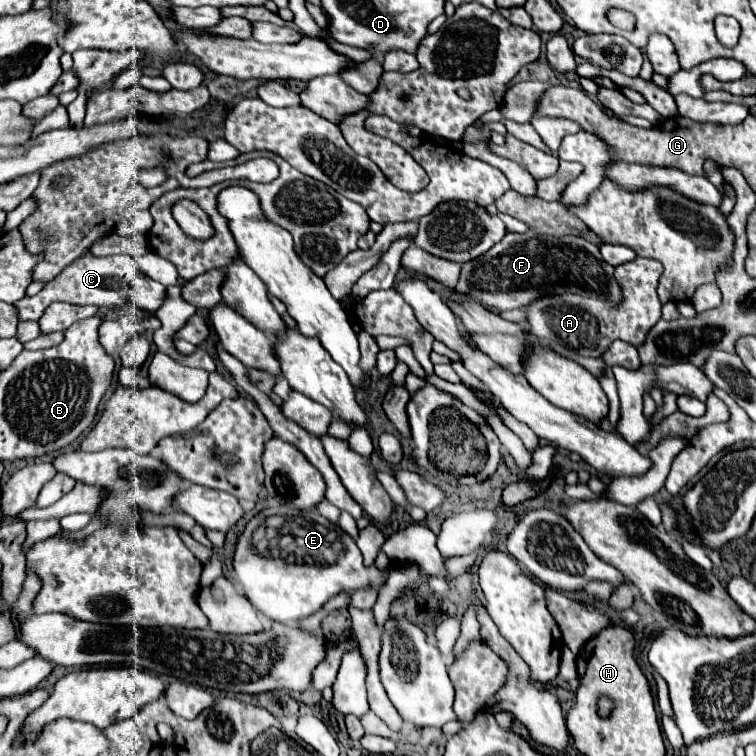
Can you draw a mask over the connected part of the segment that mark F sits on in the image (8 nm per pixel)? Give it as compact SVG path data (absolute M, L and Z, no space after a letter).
M508 233L494 249L464 263L456 291L474 297L490 309L524 309L548 295L588 295L610 305L622 303L622 287L614 277L614 267L606 263L596 245L582 237L550 237L528 233Z

